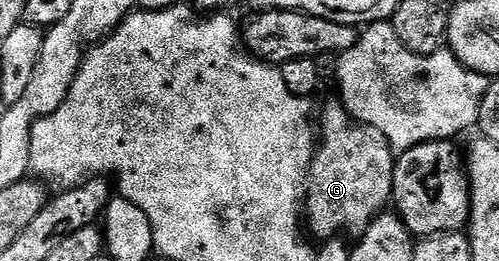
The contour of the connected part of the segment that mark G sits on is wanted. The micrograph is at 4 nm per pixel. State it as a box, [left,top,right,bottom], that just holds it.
[303,101,394,240]

